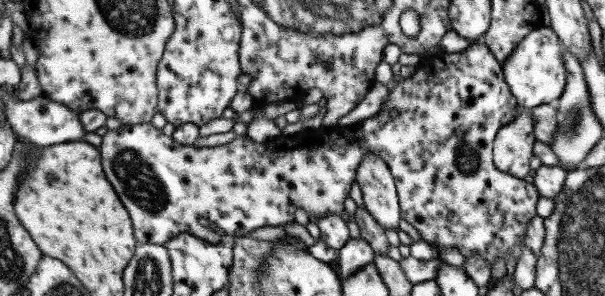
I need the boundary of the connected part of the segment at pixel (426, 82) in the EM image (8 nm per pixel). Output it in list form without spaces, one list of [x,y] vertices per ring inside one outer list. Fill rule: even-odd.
[[[474,42],[466,50],[452,54],[430,54],[428,64],[424,64],[424,68],[415,68],[414,76],[409,73],[400,80],[397,86],[390,91],[386,105],[382,107],[382,111],[376,117],[370,117],[356,128],[344,130],[342,128],[320,128],[319,130],[303,130],[298,136],[286,137],[277,135],[262,143],[252,141],[247,135],[236,136],[236,139],[230,144],[224,146],[216,146],[215,148],[197,148],[194,145],[183,146],[177,145],[170,137],[163,134],[162,131],[155,128],[151,123],[124,125],[118,130],[110,130],[102,137],[100,144],[101,163],[104,174],[108,176],[108,182],[114,187],[118,198],[122,200],[122,204],[128,208],[128,214],[133,222],[133,233],[138,244],[152,243],[164,245],[172,237],[178,236],[180,233],[190,233],[196,237],[202,238],[210,243],[217,244],[221,235],[210,227],[202,226],[198,218],[208,218],[210,222],[214,222],[220,230],[224,230],[226,234],[235,237],[246,237],[250,232],[254,232],[256,228],[263,226],[284,226],[294,222],[294,213],[298,209],[304,210],[308,216],[316,216],[324,218],[328,215],[342,215],[345,210],[344,201],[349,197],[352,182],[355,182],[358,165],[361,160],[371,152],[379,156],[389,166],[393,174],[395,185],[397,188],[398,202],[400,206],[400,214],[402,218],[409,222],[418,230],[422,239],[429,242],[432,246],[436,246],[438,250],[442,247],[458,248],[463,256],[482,255],[491,266],[496,262],[496,258],[502,257],[505,261],[510,258],[510,250],[512,250],[512,258],[521,259],[520,255],[525,245],[524,239],[528,223],[532,218],[537,216],[537,201],[539,200],[538,189],[516,176],[512,176],[506,172],[502,172],[493,163],[493,142],[500,131],[500,128],[514,122],[513,120],[519,115],[518,102],[512,96],[508,83],[505,82],[503,76],[503,64],[490,52],[490,49],[483,42]],[[396,109],[398,116],[390,117],[390,110]]]

